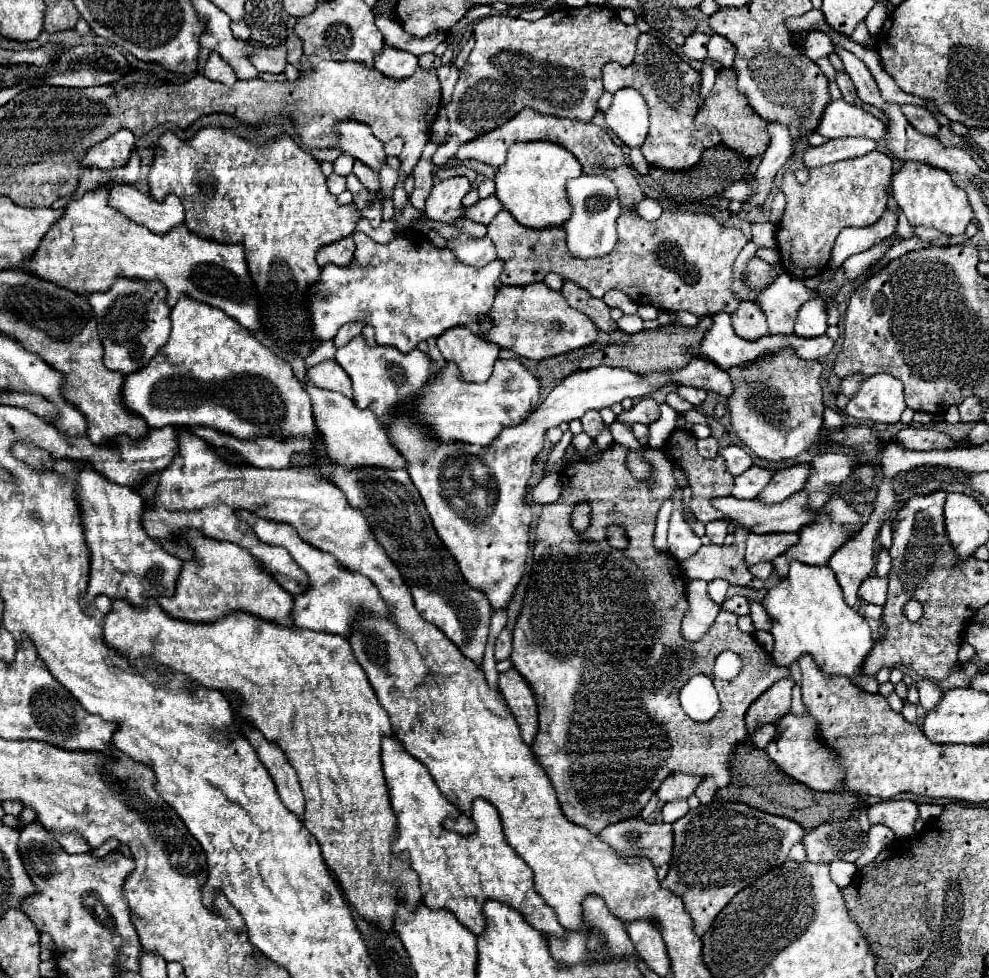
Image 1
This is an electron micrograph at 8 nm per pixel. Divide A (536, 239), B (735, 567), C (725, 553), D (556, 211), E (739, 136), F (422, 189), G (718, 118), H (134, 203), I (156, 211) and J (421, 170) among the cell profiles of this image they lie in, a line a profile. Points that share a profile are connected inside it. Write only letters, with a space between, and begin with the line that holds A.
A
B C
D
E G
F J
H I

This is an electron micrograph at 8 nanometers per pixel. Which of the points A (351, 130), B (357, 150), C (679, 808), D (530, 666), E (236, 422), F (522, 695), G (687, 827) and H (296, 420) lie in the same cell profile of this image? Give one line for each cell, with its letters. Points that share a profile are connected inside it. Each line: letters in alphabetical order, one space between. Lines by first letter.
A B
C
D
E H
F
G

